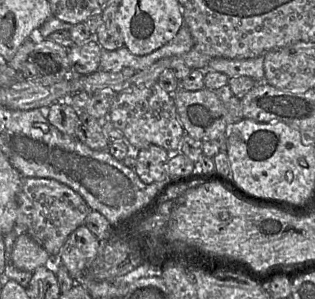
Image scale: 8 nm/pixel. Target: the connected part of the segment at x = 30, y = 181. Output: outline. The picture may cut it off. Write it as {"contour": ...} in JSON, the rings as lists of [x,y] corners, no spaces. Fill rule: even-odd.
{"contour":[[[23,177],[18,192],[16,227],[29,234],[49,255],[60,253],[69,235],[85,223],[90,208],[83,197],[54,179]]]}

